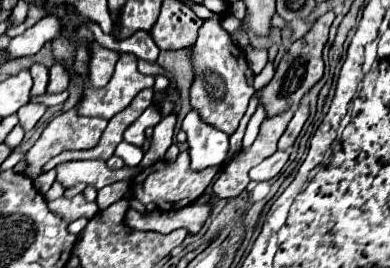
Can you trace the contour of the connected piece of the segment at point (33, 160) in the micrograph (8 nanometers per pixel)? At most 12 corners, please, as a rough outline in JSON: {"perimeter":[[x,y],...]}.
{"perimeter":[[63,112],[27,152],[35,180],[57,154],[97,146],[108,121]]}

